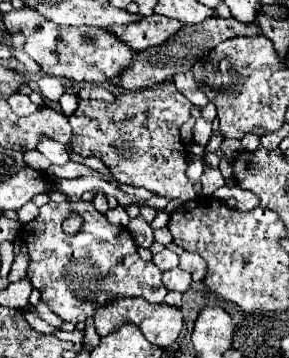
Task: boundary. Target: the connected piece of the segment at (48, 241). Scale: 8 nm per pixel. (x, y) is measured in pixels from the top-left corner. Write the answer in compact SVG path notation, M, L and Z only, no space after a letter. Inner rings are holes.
M49 202L41 206L39 216L21 232L21 240L29 254L27 278L31 286L41 292L41 300L65 322L85 322L97 308L109 304L113 298L139 296L159 304L167 294L159 268L139 258L129 230L109 224L91 202ZM69 214L79 214L83 218L83 226L77 234L65 234L61 230L63 216Z

